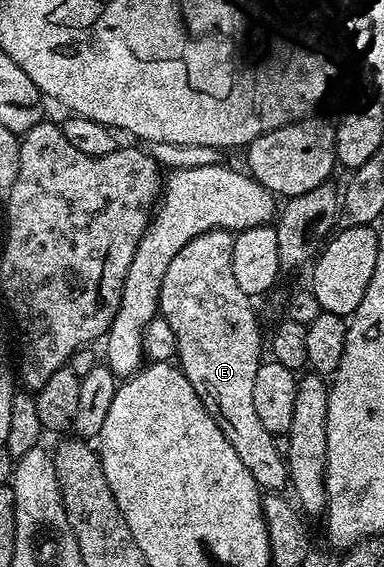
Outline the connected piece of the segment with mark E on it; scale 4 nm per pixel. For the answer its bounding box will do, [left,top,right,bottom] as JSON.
[159,229,288,492]

